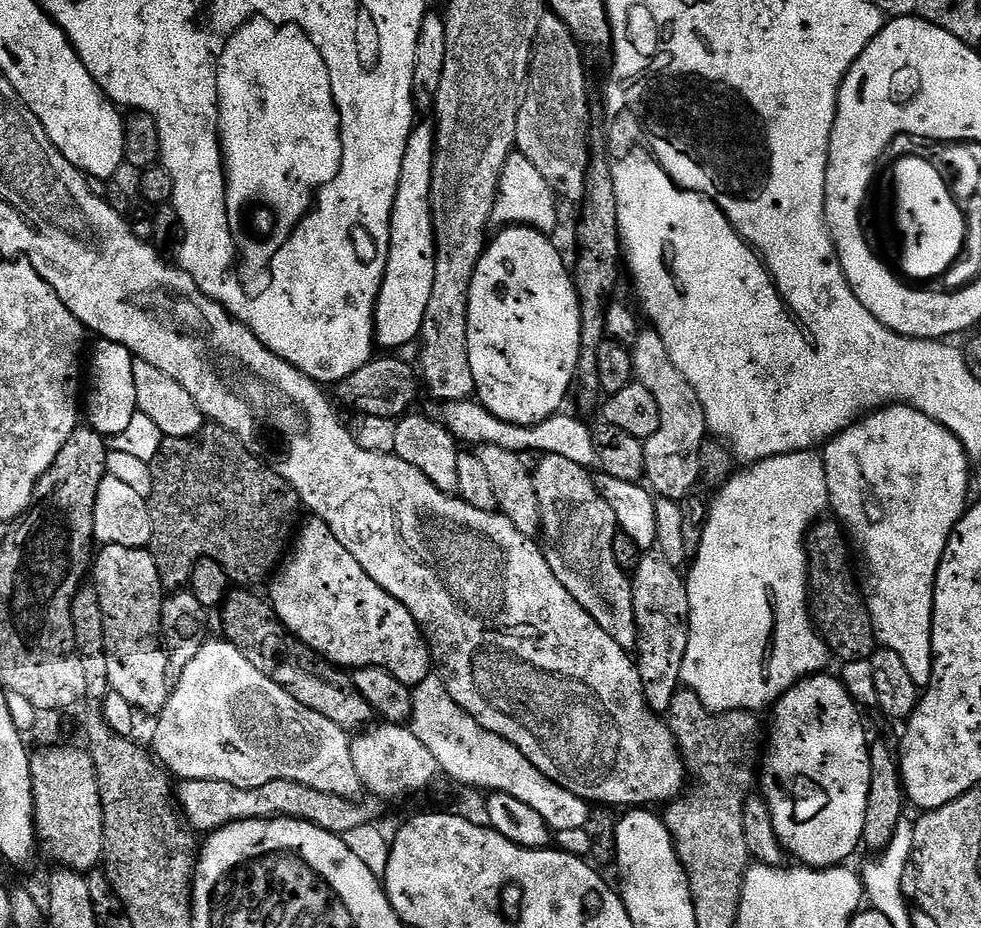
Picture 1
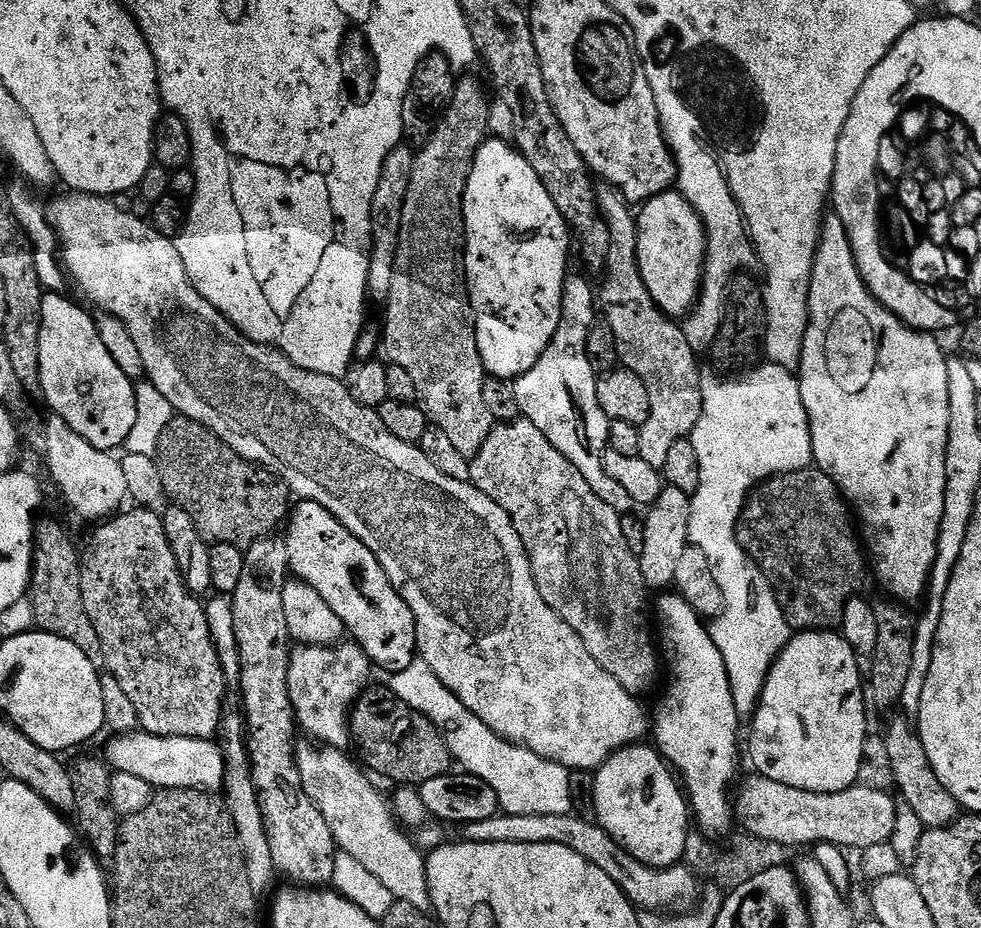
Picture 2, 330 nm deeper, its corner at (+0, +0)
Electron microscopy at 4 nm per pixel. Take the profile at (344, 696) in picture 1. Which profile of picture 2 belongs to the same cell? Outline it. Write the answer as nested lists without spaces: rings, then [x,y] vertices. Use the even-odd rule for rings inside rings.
[[[387,687],[374,688],[365,691],[364,695],[356,701],[350,717],[350,740],[354,748],[356,744],[361,758],[364,759],[363,767],[369,773],[377,772],[378,775],[393,780],[393,785],[396,786],[419,786],[430,782],[430,778],[449,775],[453,771],[454,761],[442,734],[432,725],[430,718],[406,706],[406,702],[397,700],[396,695]]]

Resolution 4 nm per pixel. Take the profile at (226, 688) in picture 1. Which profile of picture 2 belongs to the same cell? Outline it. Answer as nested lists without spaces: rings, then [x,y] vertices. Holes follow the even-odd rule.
[[[312,742],[297,743],[296,766],[300,771],[303,792],[318,806],[330,834],[334,834],[339,851],[350,854],[362,862],[386,890],[390,890],[393,901],[410,902],[418,910],[432,912],[432,899],[426,878],[426,856],[415,843],[410,844],[390,807],[389,801],[380,797],[380,792],[367,780],[359,767],[355,768],[337,748],[317,746]]]

